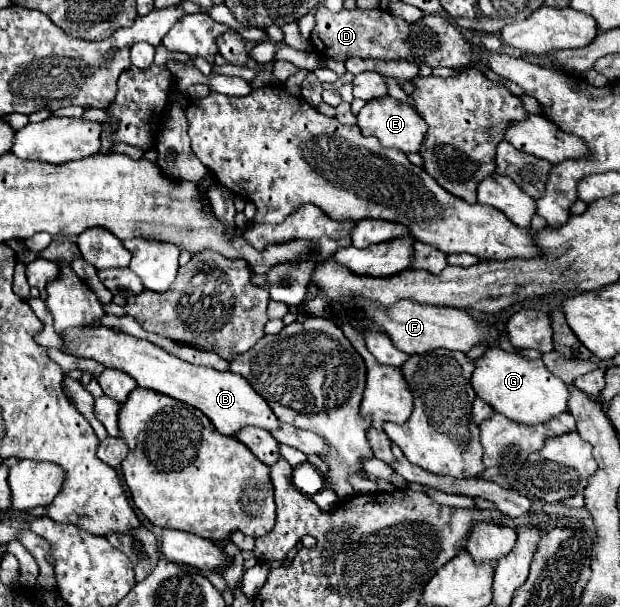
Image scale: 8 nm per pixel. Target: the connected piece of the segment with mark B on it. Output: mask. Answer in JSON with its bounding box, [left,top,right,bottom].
[60,325,280,435]

